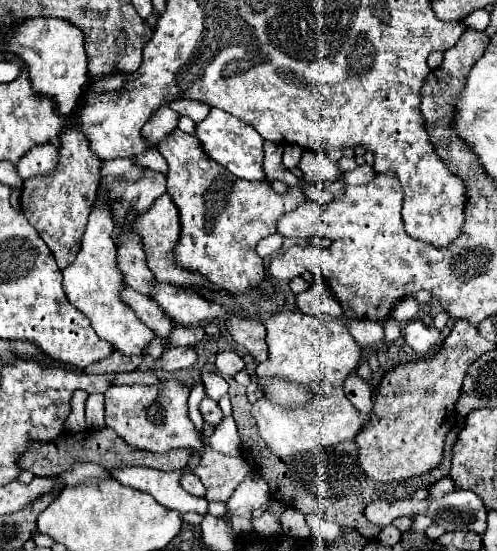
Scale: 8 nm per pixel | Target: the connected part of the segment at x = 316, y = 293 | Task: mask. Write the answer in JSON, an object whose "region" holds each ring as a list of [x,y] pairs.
{"region":[[[323,282],[311,284],[305,292],[297,294],[295,304],[297,304],[297,310],[305,314],[331,314],[331,316],[341,314],[339,302]]]}

